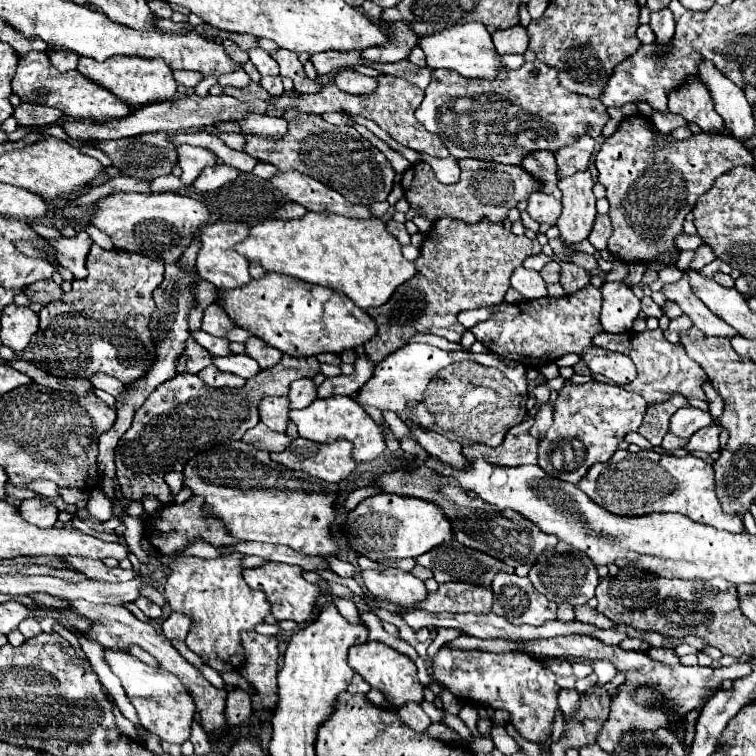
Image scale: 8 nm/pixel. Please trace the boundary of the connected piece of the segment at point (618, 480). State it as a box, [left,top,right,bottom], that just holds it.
[578,450,744,532]

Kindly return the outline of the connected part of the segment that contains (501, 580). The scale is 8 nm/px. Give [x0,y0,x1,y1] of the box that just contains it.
[492,572,556,626]

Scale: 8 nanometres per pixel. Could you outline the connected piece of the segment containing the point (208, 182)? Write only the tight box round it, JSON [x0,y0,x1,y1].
[194,164,238,192]

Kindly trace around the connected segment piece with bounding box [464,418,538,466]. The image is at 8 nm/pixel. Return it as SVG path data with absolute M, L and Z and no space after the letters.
M534 418L524 420L522 424L510 428L504 442L498 448L488 448L484 444L464 446L464 456L468 460L484 458L496 466L524 466L524 464L538 464L538 440L530 436Z

